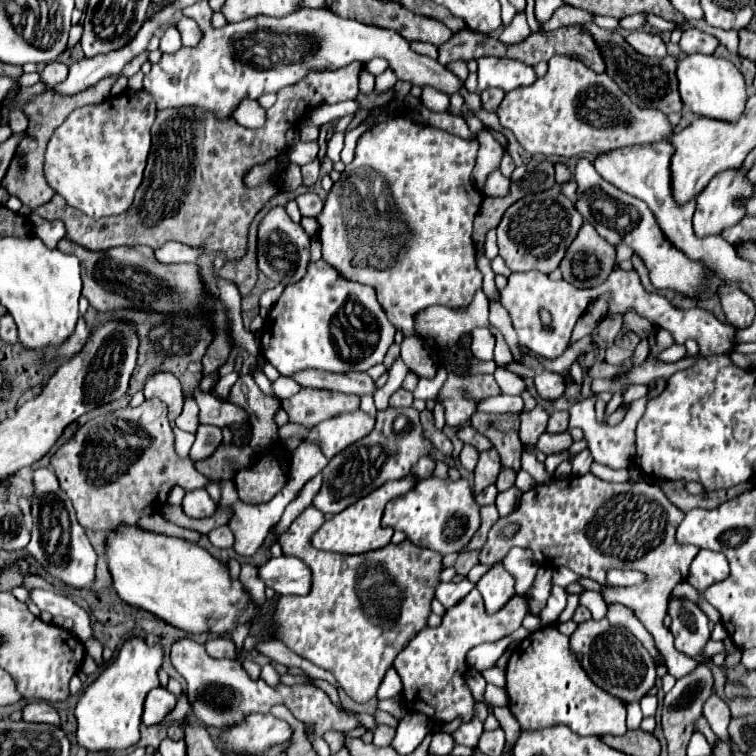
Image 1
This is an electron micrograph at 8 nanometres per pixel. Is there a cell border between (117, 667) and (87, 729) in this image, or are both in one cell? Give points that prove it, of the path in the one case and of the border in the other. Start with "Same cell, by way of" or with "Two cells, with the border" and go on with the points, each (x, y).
Same cell, by way of (98, 698)

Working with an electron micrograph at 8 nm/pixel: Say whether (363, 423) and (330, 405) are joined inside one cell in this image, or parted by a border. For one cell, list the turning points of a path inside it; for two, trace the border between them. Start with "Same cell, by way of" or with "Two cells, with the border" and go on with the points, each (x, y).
Two cells, with the border (312, 429), (314, 426), (317, 426), (320, 422), (323, 422), (324, 420), (329, 420), (334, 416), (341, 415), (341, 413), (355, 412), (359, 409)

